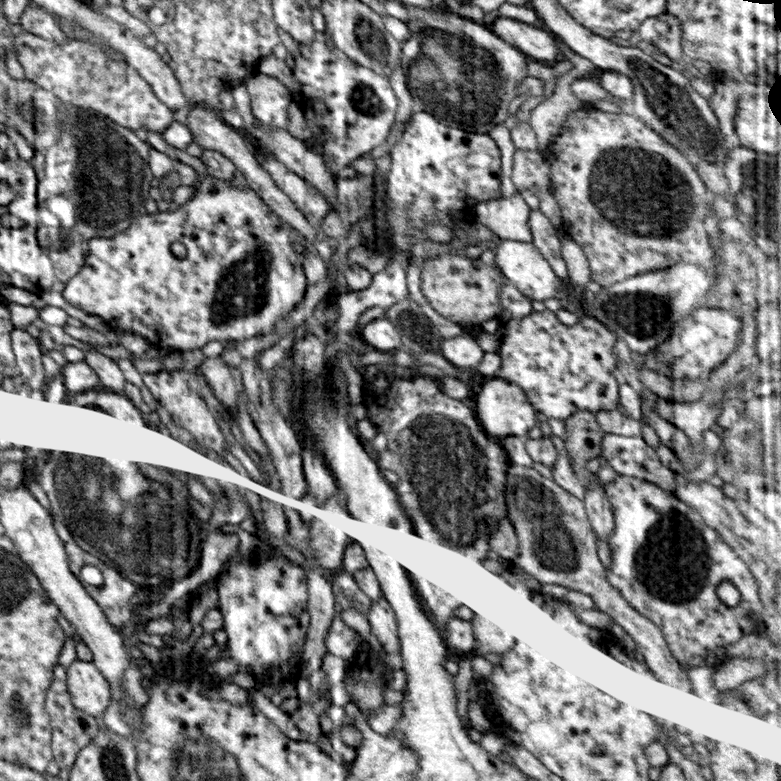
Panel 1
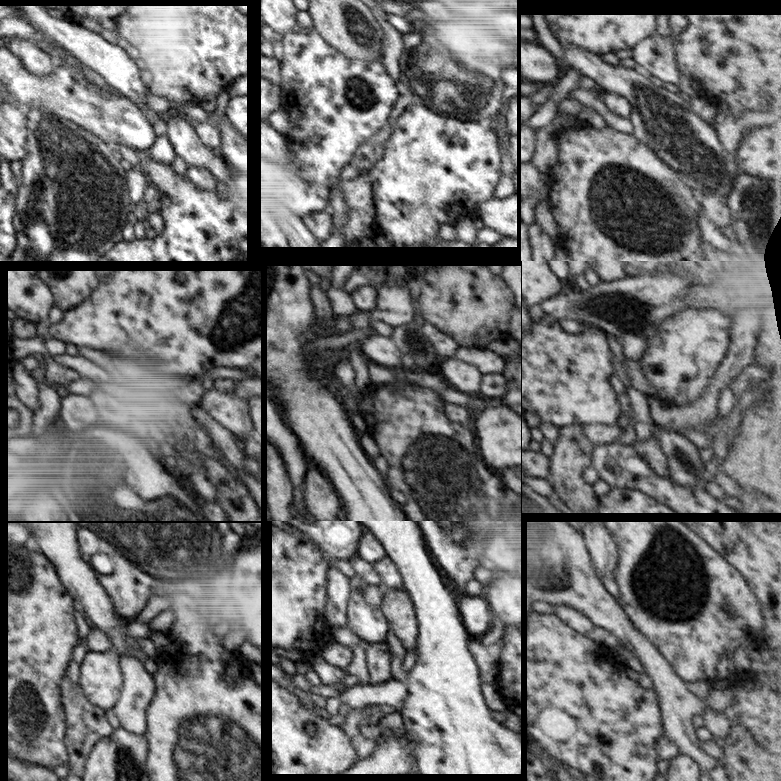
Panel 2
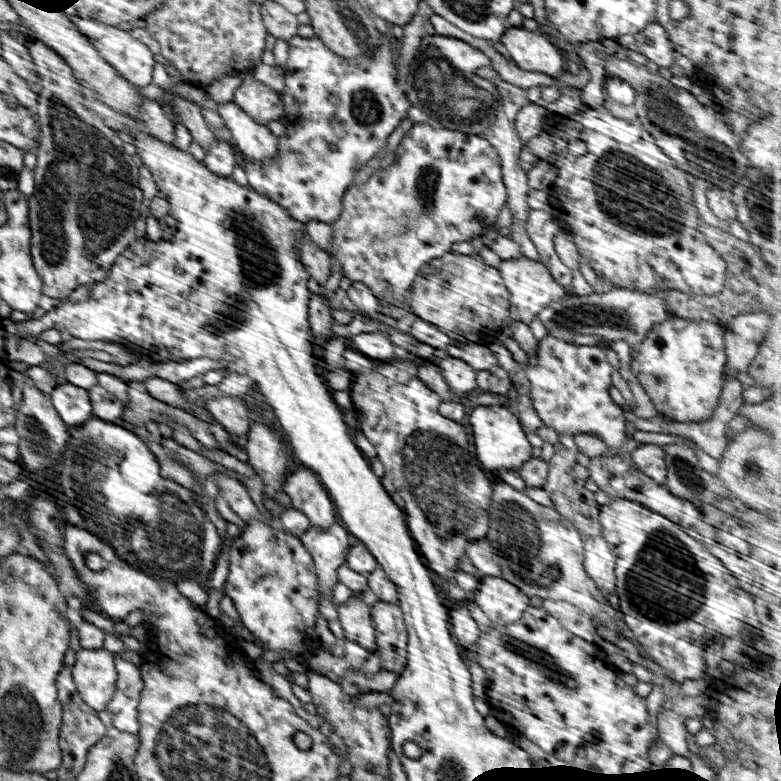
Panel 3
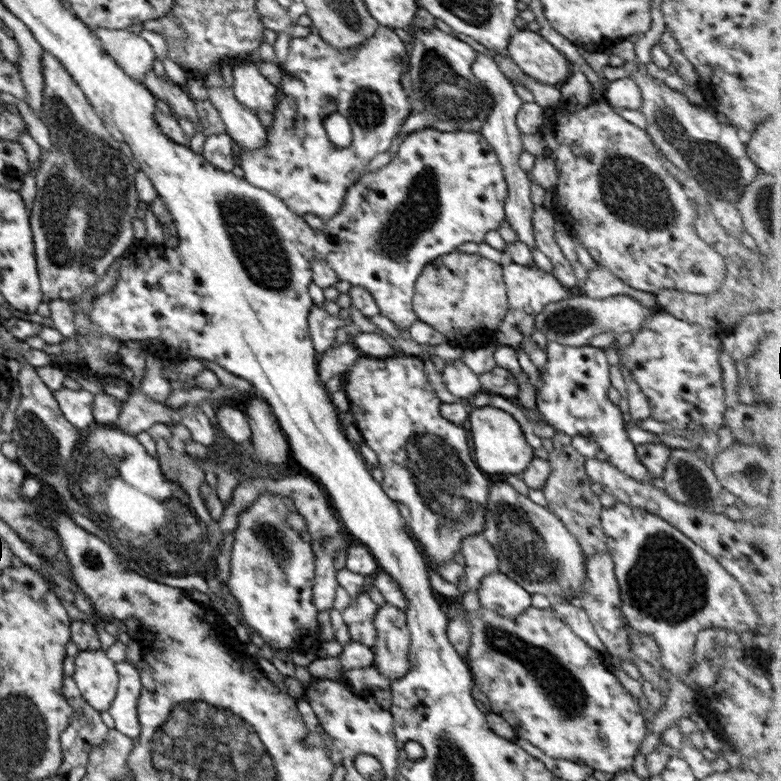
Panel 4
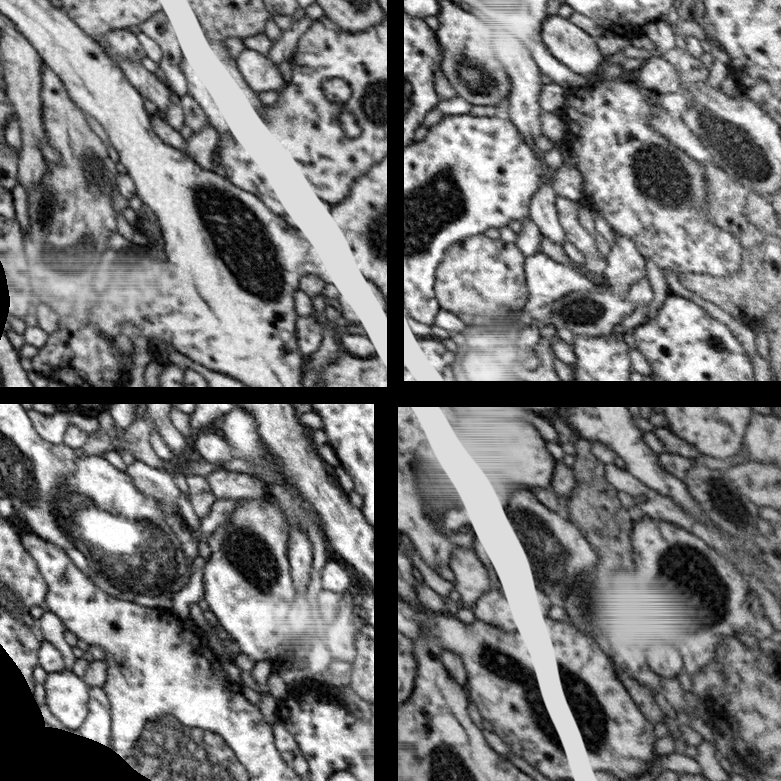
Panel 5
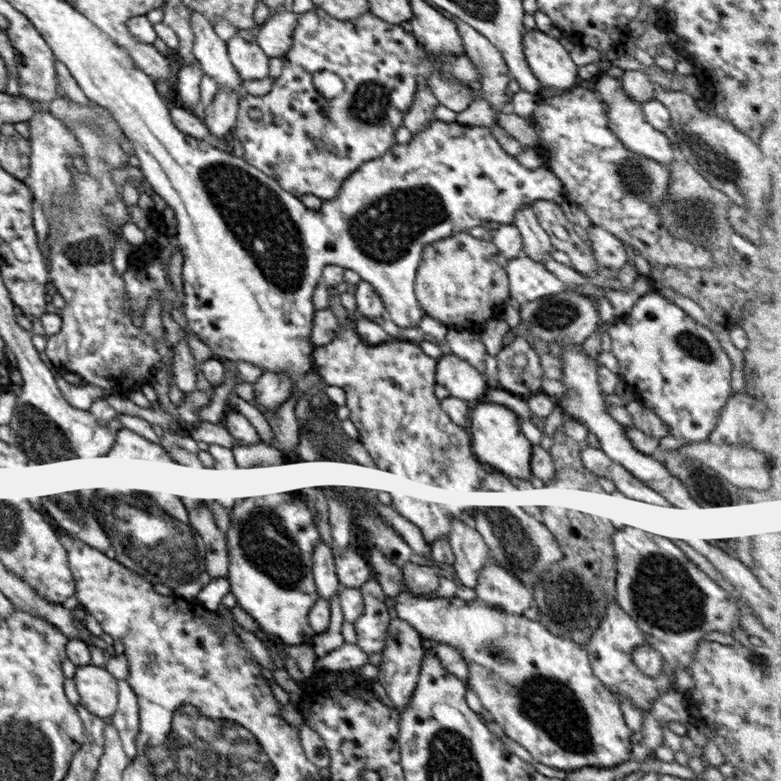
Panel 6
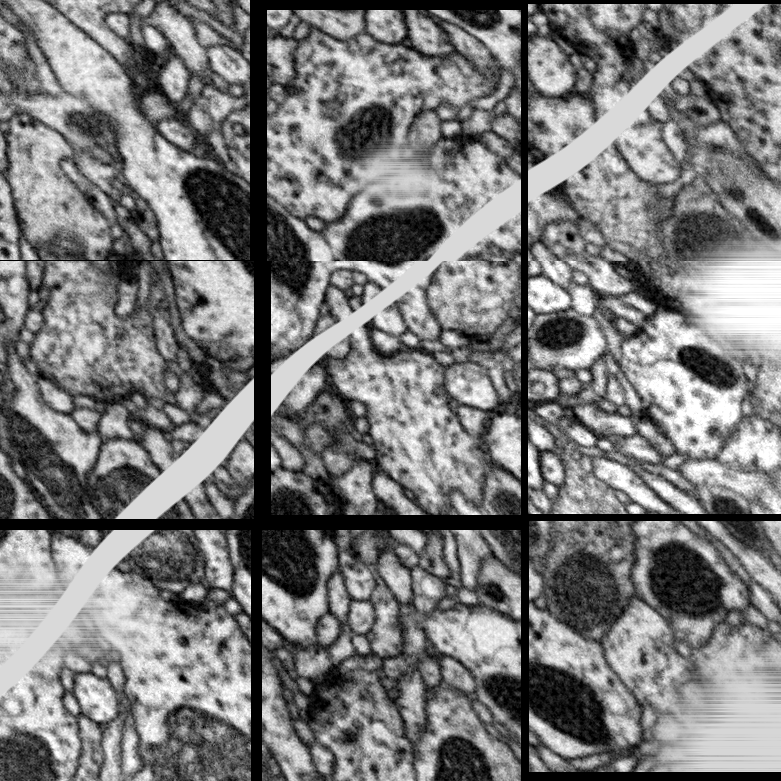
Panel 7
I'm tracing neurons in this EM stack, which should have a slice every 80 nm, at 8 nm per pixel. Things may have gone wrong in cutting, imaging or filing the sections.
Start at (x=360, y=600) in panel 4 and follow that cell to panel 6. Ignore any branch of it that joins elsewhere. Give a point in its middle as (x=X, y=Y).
(x=371, y=626)

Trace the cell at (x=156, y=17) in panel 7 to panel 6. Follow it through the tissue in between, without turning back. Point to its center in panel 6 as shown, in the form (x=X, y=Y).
(x=211, y=51)

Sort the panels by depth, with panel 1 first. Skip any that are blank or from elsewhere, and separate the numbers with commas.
1, 2, 3, 4, 5, 6, 7

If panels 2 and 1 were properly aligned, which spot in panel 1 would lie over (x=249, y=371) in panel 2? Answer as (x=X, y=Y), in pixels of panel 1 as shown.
(x=246, y=348)

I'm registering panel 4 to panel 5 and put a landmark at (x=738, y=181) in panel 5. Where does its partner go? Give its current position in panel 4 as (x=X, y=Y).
(x=712, y=198)

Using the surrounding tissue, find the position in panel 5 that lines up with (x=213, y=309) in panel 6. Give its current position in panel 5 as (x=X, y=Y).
(x=197, y=321)

